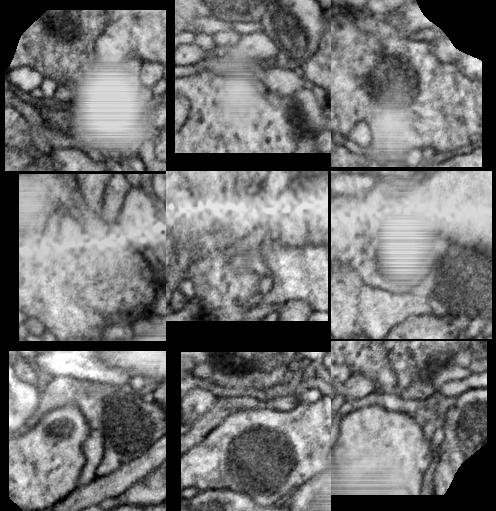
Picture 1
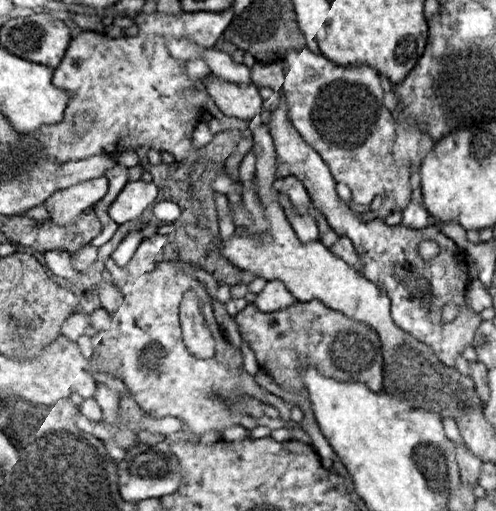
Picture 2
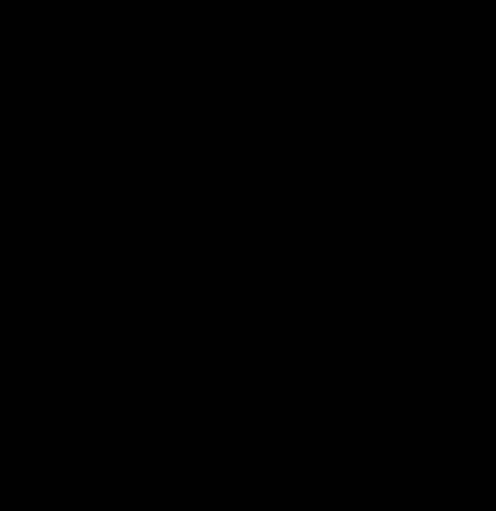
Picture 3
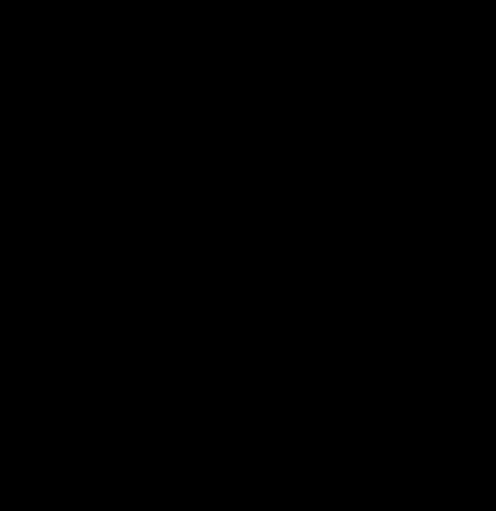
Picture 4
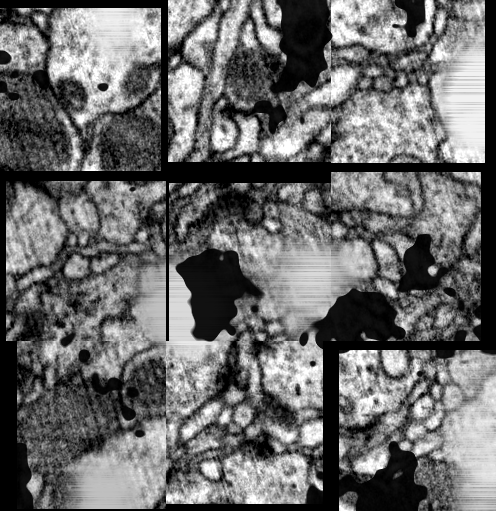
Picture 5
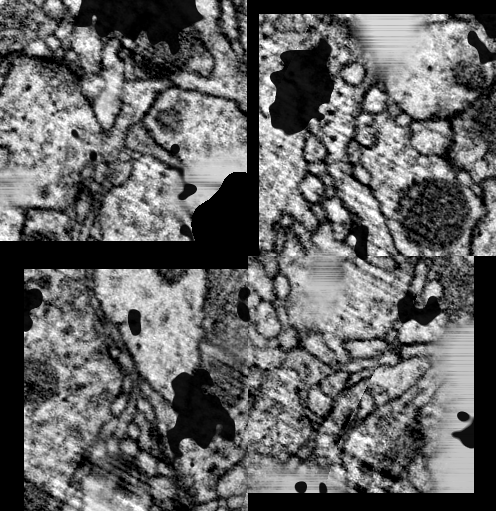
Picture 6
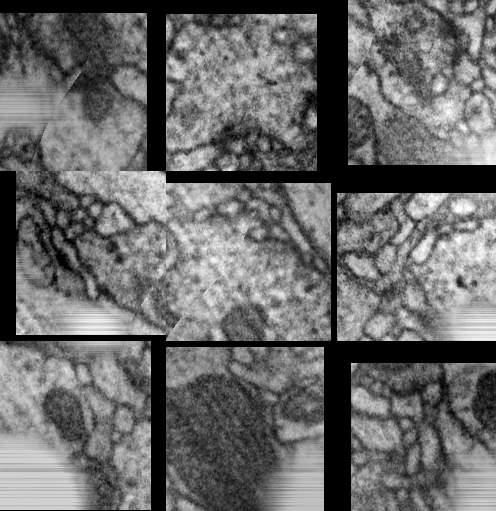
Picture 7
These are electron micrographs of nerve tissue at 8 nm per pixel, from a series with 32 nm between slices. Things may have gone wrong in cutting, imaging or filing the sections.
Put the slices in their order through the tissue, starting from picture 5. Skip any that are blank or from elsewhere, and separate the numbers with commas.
5, 1, 6, 2, 7

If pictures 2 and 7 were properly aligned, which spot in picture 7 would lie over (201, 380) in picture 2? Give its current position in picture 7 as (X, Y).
(42, 307)

